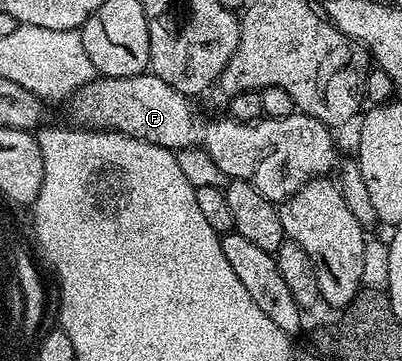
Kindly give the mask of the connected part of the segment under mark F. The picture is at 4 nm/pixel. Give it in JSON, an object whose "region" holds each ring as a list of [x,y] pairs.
{"region":[[[142,73],[135,77],[115,77],[114,79],[106,79],[104,77],[95,77],[91,82],[82,87],[76,95],[72,96],[71,104],[73,103],[73,119],[77,123],[82,123],[85,127],[98,127],[101,131],[122,131],[122,136],[125,139],[138,139],[144,143],[150,143],[156,147],[168,147],[170,151],[174,153],[181,153],[184,147],[202,147],[203,150],[209,154],[209,159],[218,167],[219,170],[225,174],[225,177],[229,179],[242,179],[247,181],[251,185],[255,185],[255,189],[259,189],[259,193],[263,193],[263,197],[267,197],[273,203],[278,205],[285,202],[286,199],[290,199],[297,190],[303,185],[307,185],[313,179],[320,179],[328,176],[333,166],[337,163],[337,143],[333,140],[334,132],[325,124],[320,123],[315,117],[310,115],[303,115],[300,113],[294,113],[283,117],[282,119],[270,119],[268,117],[262,117],[255,123],[240,123],[234,119],[228,117],[222,117],[222,119],[208,119],[205,115],[200,115],[199,112],[193,108],[194,100],[190,96],[179,93],[179,89],[175,89],[171,85],[167,85],[167,81],[163,81],[157,75],[152,73]]]}

